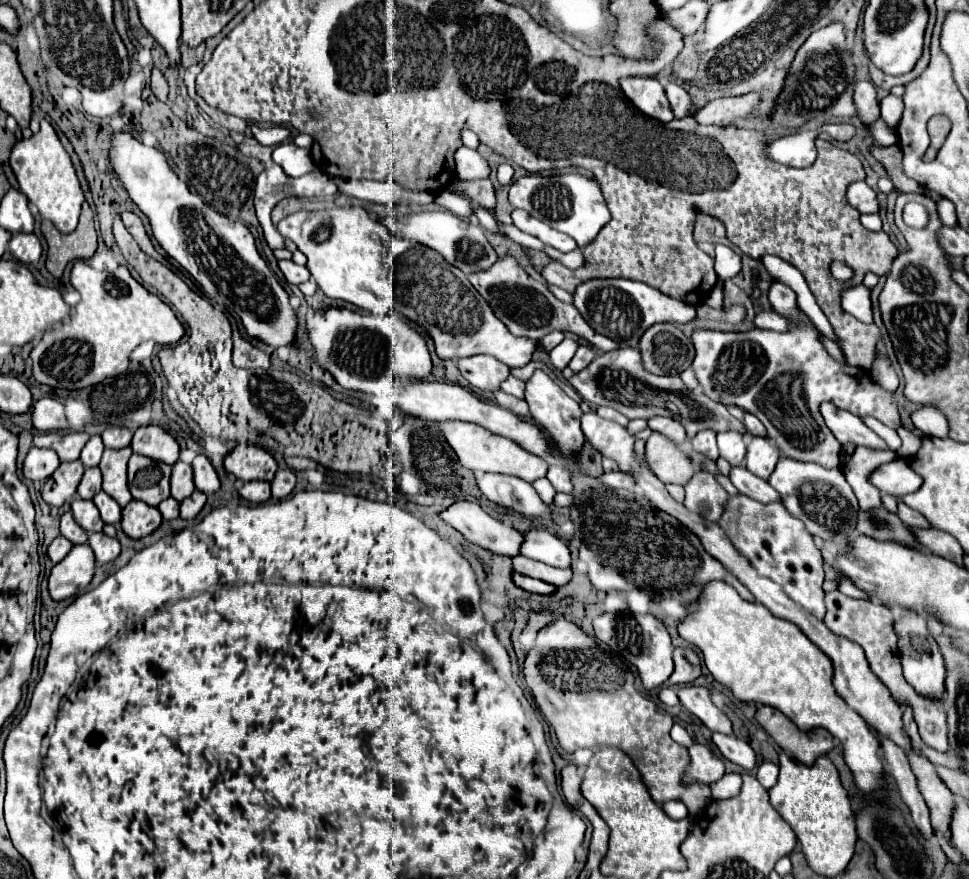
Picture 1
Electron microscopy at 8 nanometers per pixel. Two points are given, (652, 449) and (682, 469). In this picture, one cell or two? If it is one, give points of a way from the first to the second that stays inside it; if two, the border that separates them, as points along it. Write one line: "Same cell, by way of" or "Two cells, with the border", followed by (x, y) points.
Same cell, by way of (667, 459)

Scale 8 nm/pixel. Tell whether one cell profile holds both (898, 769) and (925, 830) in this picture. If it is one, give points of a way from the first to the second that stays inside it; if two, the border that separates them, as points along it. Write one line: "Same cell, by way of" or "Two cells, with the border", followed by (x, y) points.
Same cell, by way of (919, 823)

